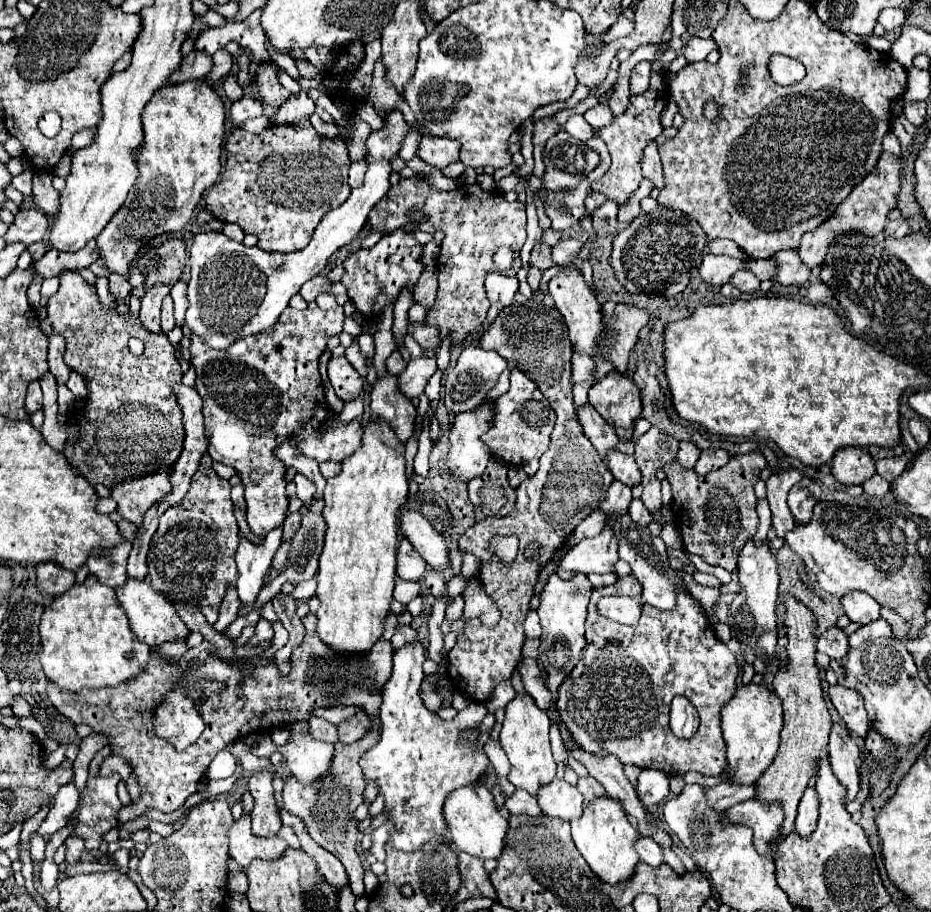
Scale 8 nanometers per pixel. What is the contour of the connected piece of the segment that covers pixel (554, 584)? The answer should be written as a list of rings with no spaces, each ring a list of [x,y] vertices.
[[[552,575],[542,591],[542,601],[538,607],[542,635],[540,635],[540,665],[546,671],[546,687],[552,693],[552,703],[556,705],[558,689],[564,683],[564,679],[570,675],[570,671],[580,661],[580,651],[586,645],[584,639],[584,621],[586,621],[586,607],[590,601],[592,585],[588,577],[578,575],[578,579],[560,579],[558,575]]]

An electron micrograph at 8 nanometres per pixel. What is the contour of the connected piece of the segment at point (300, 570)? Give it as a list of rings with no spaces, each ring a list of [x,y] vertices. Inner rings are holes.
[[[306,513],[302,517],[302,527],[294,533],[294,543],[290,545],[290,567],[278,575],[278,579],[270,585],[266,585],[260,595],[260,607],[274,599],[280,593],[282,583],[290,581],[298,585],[300,581],[308,581],[314,577],[318,571],[318,557],[322,553],[322,543],[324,543],[324,533],[326,533],[326,521],[322,519],[320,513]]]

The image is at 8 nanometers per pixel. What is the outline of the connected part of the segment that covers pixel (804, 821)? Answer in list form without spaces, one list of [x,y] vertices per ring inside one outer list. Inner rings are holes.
[[[808,787],[798,805],[798,817],[796,817],[794,831],[802,839],[808,839],[816,829],[816,821],[818,821],[818,795],[812,787]]]

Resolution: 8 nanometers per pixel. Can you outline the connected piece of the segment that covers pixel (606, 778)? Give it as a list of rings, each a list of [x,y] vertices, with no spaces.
[[[576,745],[572,749],[572,755],[586,765],[588,773],[592,777],[596,777],[604,785],[604,789],[608,791],[608,795],[612,799],[616,799],[616,801],[622,803],[622,807],[624,807],[624,811],[628,815],[636,817],[640,837],[652,837],[652,827],[650,827],[650,821],[646,817],[648,811],[640,803],[640,799],[638,799],[636,789],[632,787],[632,783],[626,779],[624,771],[622,771],[622,763],[618,759],[614,759],[614,755],[598,759],[598,757],[582,751]]]

